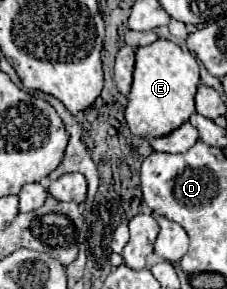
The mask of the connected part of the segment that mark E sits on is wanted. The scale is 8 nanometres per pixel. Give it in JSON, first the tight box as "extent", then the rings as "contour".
{"extent":[124,39,200,139],"contour":[[[158,39],[148,47],[138,47],[134,83],[124,111],[130,133],[144,139],[158,139],[182,127],[196,113],[194,97],[198,81],[200,69],[196,57],[192,57],[188,51],[182,51],[176,43]]]}

